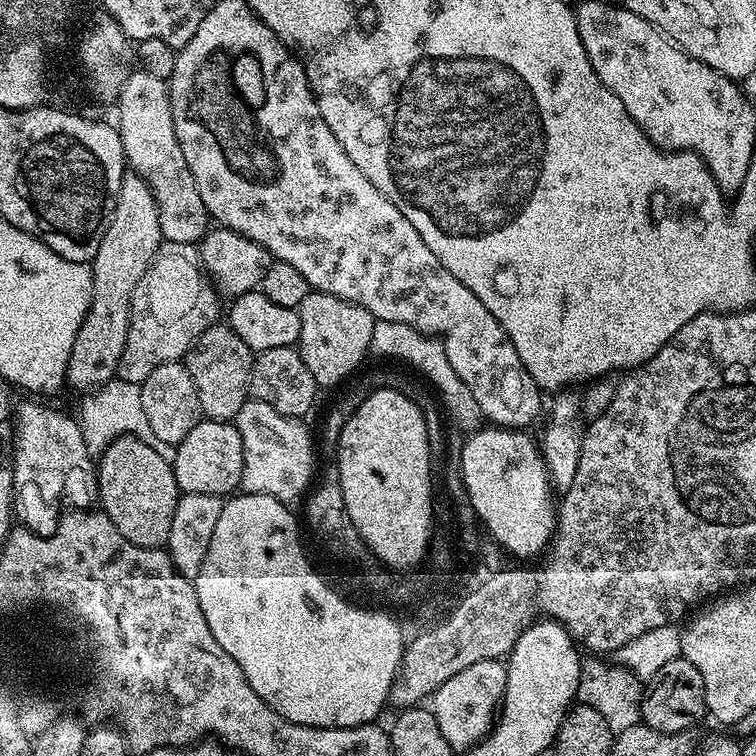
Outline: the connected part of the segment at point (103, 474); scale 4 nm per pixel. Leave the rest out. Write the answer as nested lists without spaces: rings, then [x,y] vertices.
[[[120,436],[99,457],[99,507],[114,522],[118,534],[134,542],[134,546],[160,550],[167,545],[170,522],[174,522],[176,502],[181,495],[171,463],[137,436]]]

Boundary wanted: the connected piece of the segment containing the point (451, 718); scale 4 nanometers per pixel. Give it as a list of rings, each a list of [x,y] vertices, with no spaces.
[[[500,660],[474,662],[474,666],[466,666],[466,670],[454,674],[431,697],[430,707],[436,715],[438,730],[442,730],[442,738],[457,753],[467,753],[492,731],[507,677],[508,669]]]

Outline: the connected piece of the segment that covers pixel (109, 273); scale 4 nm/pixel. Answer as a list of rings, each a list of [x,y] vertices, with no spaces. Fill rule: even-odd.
[[[125,174],[118,190],[110,226],[90,261],[92,301],[82,326],[78,326],[78,334],[68,359],[67,383],[73,384],[80,394],[99,388],[116,376],[116,367],[128,333],[132,295],[161,248],[160,215],[150,186],[139,174]]]

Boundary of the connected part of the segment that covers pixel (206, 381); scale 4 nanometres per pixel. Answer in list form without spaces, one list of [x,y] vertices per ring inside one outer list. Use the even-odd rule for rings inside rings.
[[[217,322],[212,324],[196,339],[196,343],[189,349],[186,363],[190,372],[190,378],[194,380],[194,390],[198,394],[200,411],[209,420],[223,420],[225,422],[235,421],[238,410],[242,410],[245,400],[249,399],[248,383],[250,382],[250,370],[254,353],[227,323]]]

